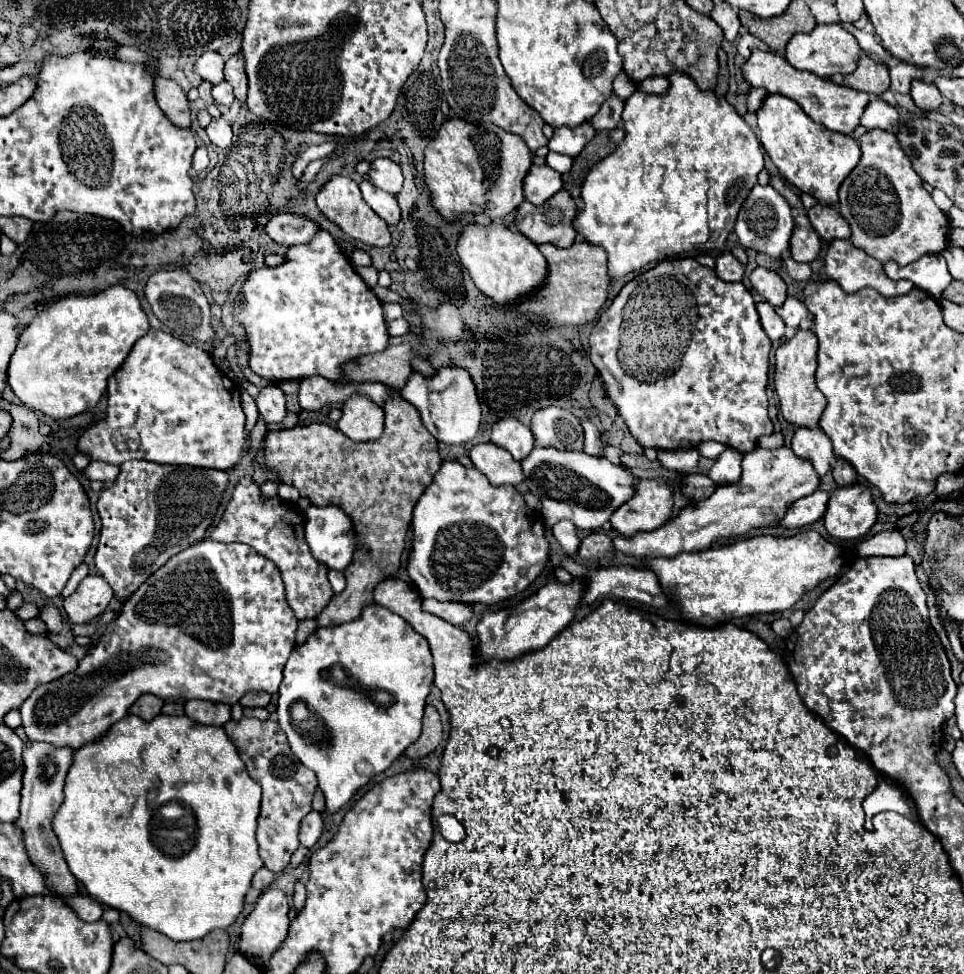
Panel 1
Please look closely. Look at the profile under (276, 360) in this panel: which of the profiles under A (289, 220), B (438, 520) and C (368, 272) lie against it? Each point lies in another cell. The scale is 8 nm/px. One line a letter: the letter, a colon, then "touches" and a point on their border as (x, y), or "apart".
A: touches (305, 243)
B: apart
C: touches (362, 278)

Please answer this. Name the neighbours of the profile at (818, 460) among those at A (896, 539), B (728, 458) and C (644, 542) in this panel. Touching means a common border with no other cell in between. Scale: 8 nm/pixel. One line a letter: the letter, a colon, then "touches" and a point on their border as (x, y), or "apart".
A: apart
B: apart
C: touches (807, 460)

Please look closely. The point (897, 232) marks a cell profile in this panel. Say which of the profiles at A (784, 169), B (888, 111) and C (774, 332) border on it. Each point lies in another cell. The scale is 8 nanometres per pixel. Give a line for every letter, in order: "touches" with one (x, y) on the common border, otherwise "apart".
A: touches (850, 172)
B: touches (881, 129)
C: apart

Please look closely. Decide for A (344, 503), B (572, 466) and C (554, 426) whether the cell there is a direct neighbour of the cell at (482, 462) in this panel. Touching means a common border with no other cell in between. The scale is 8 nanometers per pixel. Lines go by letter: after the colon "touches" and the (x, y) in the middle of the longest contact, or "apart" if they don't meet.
A: apart
B: touches (522, 471)
C: apart

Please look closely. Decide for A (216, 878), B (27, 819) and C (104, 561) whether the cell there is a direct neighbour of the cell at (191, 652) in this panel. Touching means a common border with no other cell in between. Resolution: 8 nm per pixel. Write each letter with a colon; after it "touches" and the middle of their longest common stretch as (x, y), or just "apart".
A: touches (102, 736)
B: touches (53, 745)
C: touches (163, 565)

